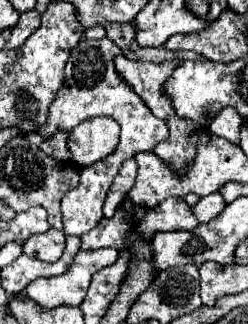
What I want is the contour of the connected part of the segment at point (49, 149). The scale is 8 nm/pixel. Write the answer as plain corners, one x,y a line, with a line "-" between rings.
55,131
51,137
47,137
47,139
41,143
41,149
43,149
49,157
53,157
53,159
57,159
57,161
69,161
69,159
71,159
71,153
69,153
69,149
67,149
67,137
69,137
67,131

